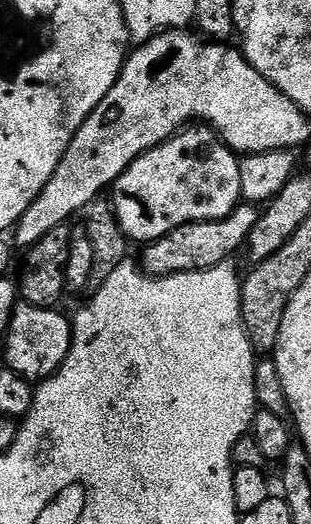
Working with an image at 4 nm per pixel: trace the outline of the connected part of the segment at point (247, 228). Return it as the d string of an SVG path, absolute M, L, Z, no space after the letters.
M250 202L240 203L226 220L206 220L177 226L165 238L155 240L142 249L141 267L148 276L172 276L186 272L204 272L218 264L228 263L238 248L242 249L251 236L253 226L257 226L260 209Z

